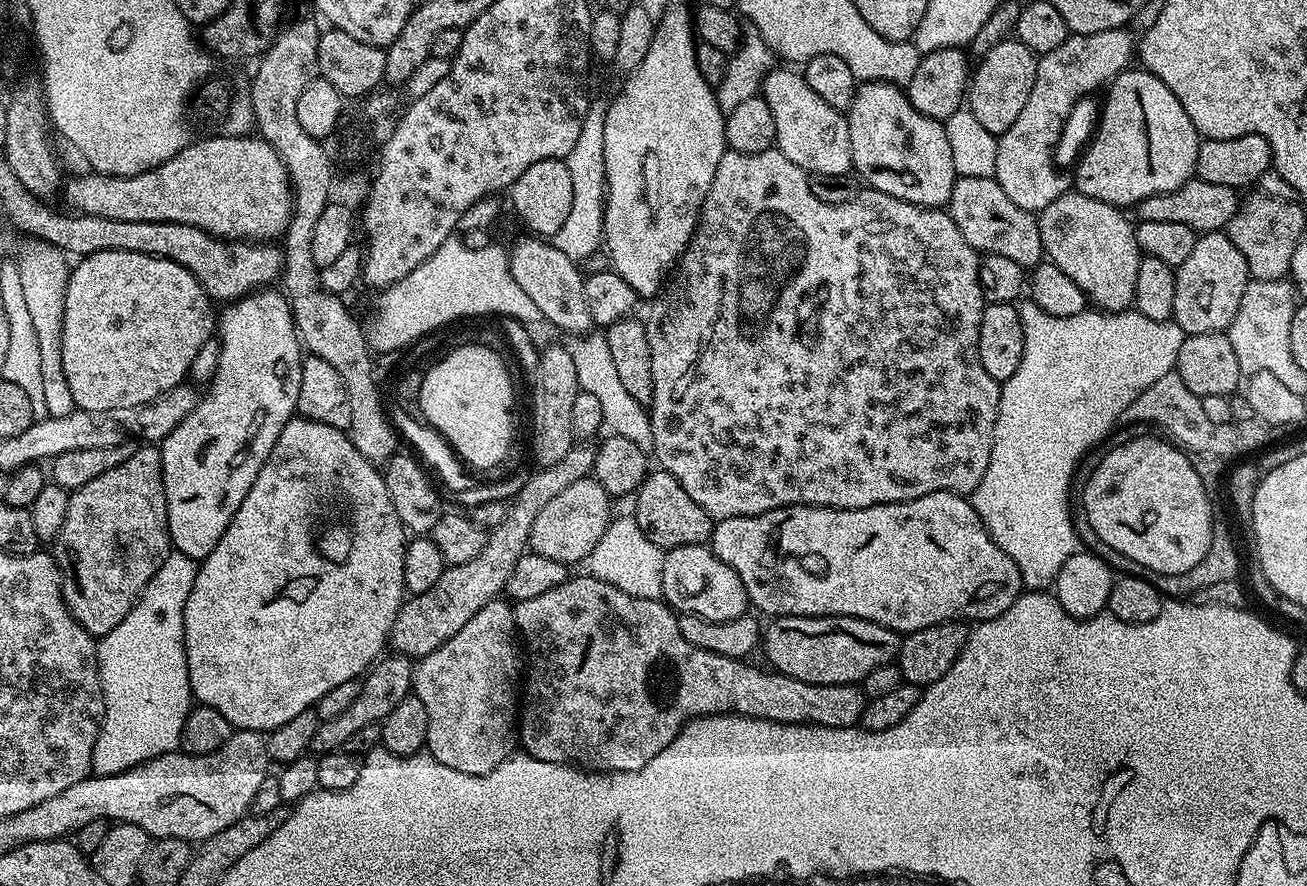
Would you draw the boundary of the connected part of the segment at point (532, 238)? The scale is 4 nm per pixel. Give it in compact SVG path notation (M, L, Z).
M524 234L508 252L508 265L514 274L514 282L522 286L522 290L538 306L541 317L549 320L556 328L573 335L583 335L593 329L592 316L586 306L584 293L584 276L579 272L577 261L566 258L562 250L558 250L547 239L533 234Z

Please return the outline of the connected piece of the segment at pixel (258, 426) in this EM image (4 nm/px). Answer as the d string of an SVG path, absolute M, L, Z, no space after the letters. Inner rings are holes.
M257 290L240 300L233 300L227 305L224 313L218 316L218 339L220 342L220 353L218 354L218 370L214 378L207 385L208 393L201 395L196 401L194 410L182 418L182 422L162 441L159 445L160 461L162 462L162 478L164 479L164 493L166 494L166 510L168 511L168 538L171 547L177 552L186 554L194 561L206 559L210 550L218 546L222 534L226 534L226 526L238 514L238 506L250 494L250 486L254 486L254 478L258 478L258 470L270 458L270 450L274 450L274 442L278 442L278 434L288 425L288 421L297 415L296 403L298 402L298 386L302 382L302 345L296 331L296 323L292 317L292 308L288 305L288 298L280 290Z

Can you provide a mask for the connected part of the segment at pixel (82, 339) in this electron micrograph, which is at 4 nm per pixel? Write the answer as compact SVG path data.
M102 250L77 259L68 274L62 322L62 370L82 410L142 406L185 383L194 354L214 336L213 301L188 271L169 260L126 250Z

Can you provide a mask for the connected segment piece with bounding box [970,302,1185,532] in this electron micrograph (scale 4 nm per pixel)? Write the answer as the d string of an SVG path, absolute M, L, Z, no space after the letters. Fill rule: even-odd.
M1024 302L1019 305L1022 318L1022 334L1024 335L1024 353L1018 370L1010 379L1003 381L1000 389L1000 405L994 426L994 438L990 450L990 466L986 466L986 474L982 474L982 482L970 494L970 499L978 518L986 526L988 532L1076 532L1075 526L1068 528L1074 515L1073 509L1068 509L1068 487L1072 484L1072 475L1080 464L1080 459L1091 450L1095 444L1100 444L1108 436L1111 428L1118 425L1118 416L1126 409L1148 386L1173 372L1178 358L1178 350L1182 350L1184 331L1176 321L1155 320L1146 318L1146 314L1135 310L1122 312L1102 312L1099 310L1086 310L1082 314L1074 314L1070 318L1058 318L1054 314L1046 314L1036 304Z

